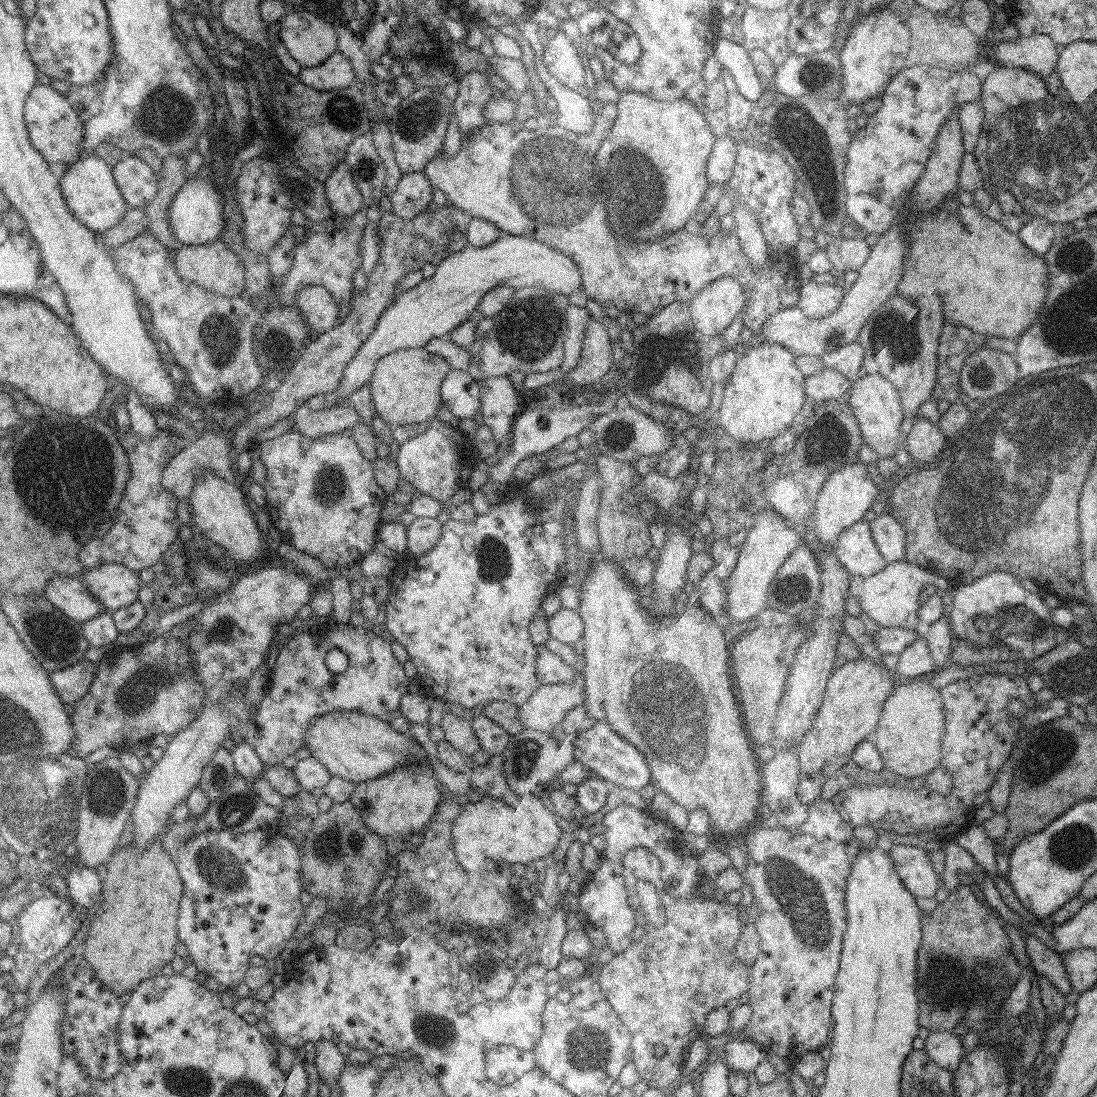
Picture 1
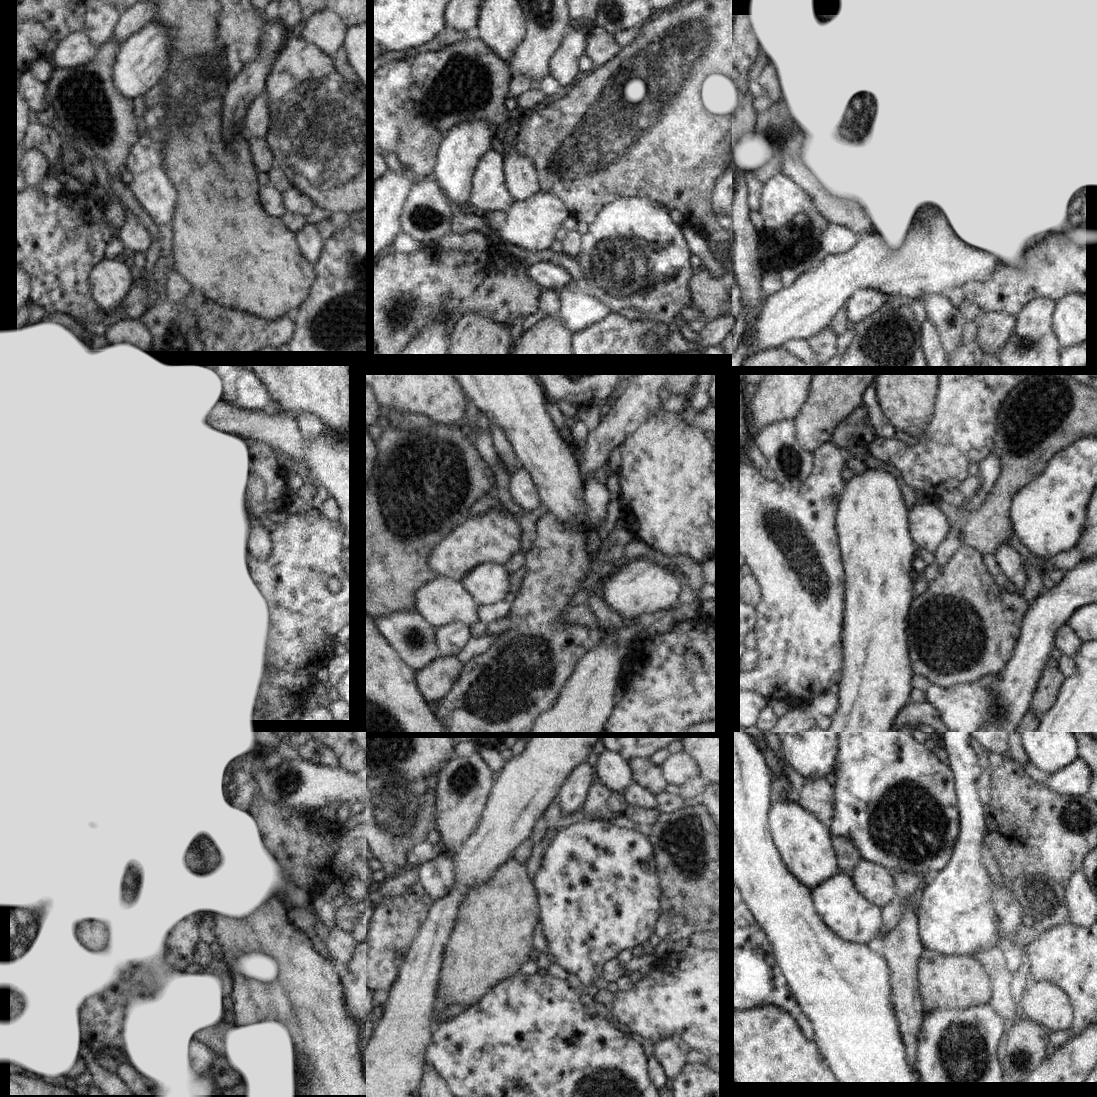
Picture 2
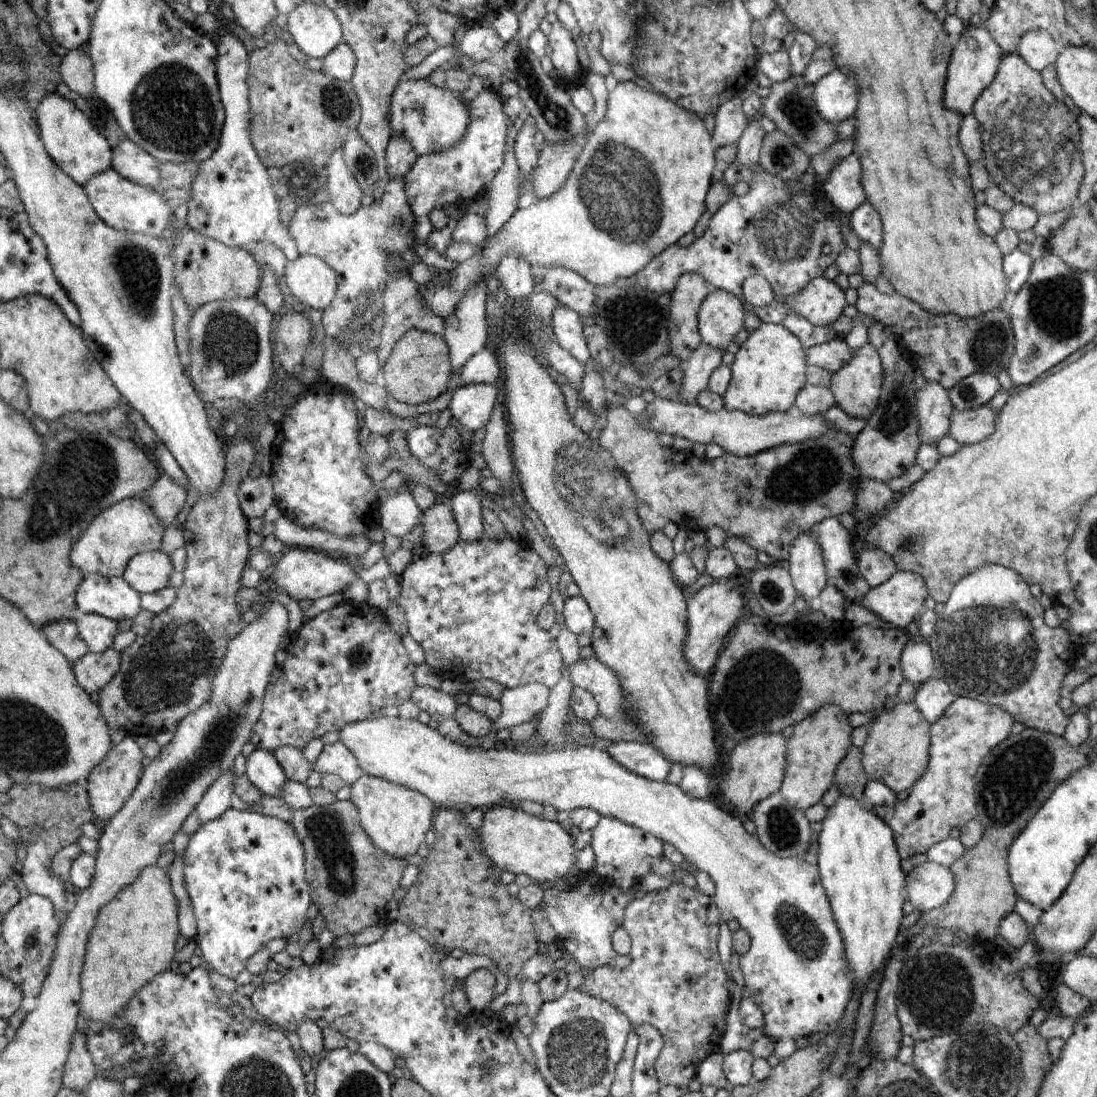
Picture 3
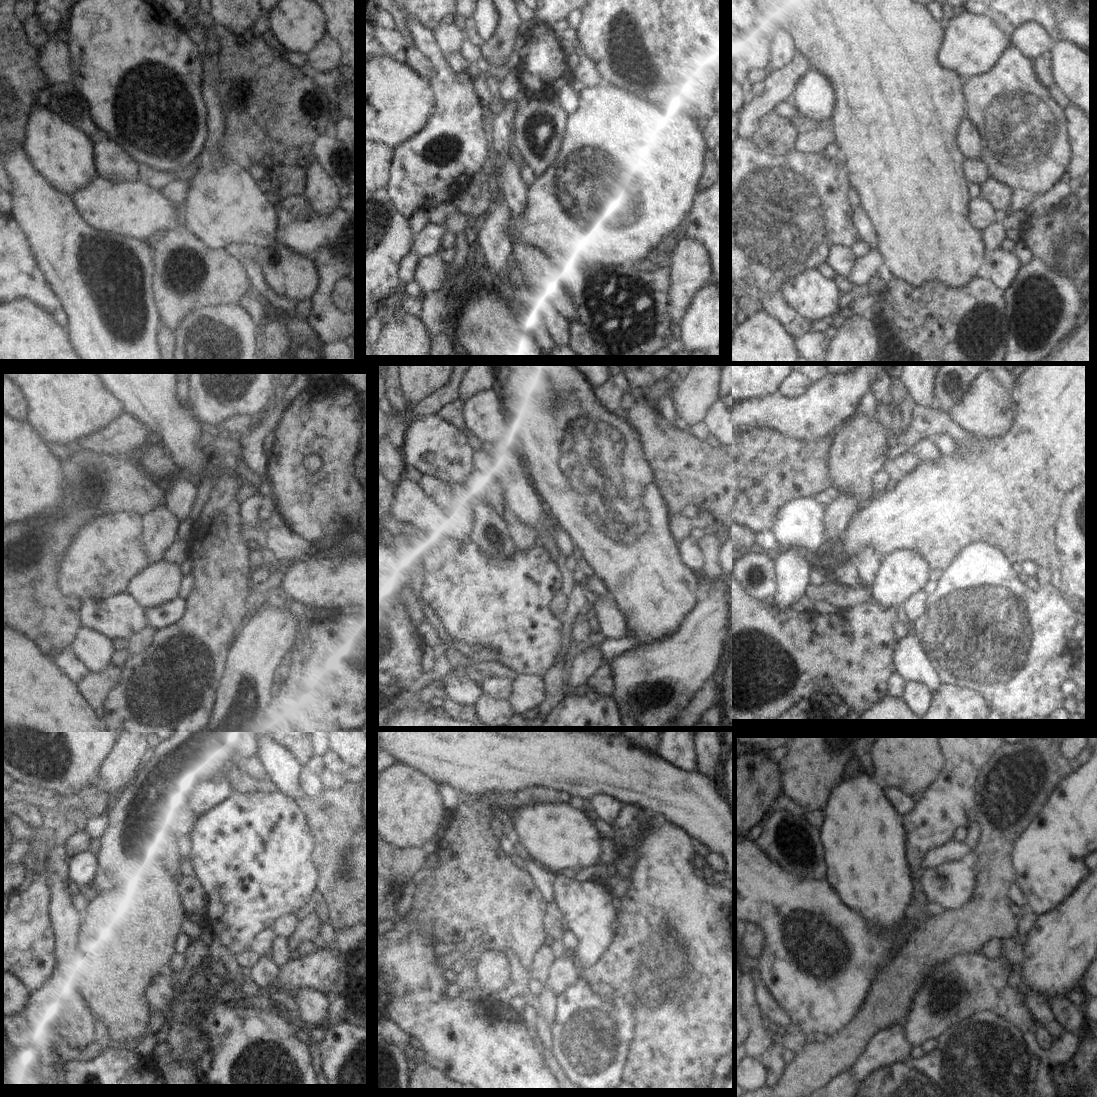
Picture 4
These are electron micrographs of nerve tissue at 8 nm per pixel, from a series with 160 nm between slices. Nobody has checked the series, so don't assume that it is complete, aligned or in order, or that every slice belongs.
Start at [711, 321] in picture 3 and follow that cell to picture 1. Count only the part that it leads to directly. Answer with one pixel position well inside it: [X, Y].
[716, 309]

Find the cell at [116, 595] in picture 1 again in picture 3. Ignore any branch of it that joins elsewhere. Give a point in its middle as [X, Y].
[150, 573]

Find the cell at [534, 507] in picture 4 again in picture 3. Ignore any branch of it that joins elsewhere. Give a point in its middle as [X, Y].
[495, 450]

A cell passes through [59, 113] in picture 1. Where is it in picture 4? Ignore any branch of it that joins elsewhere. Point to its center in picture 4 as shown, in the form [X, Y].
[64, 156]

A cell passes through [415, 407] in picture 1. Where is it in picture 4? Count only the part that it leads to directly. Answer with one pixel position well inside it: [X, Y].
[403, 350]

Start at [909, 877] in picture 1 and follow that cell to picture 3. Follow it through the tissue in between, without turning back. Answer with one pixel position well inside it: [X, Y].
[932, 886]

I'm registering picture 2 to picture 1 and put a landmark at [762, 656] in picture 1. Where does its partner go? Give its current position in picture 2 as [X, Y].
[397, 287]

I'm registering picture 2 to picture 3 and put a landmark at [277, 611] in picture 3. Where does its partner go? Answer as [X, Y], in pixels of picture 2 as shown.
[626, 620]

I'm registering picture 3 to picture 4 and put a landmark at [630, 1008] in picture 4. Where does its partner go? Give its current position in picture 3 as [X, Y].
[614, 1024]

